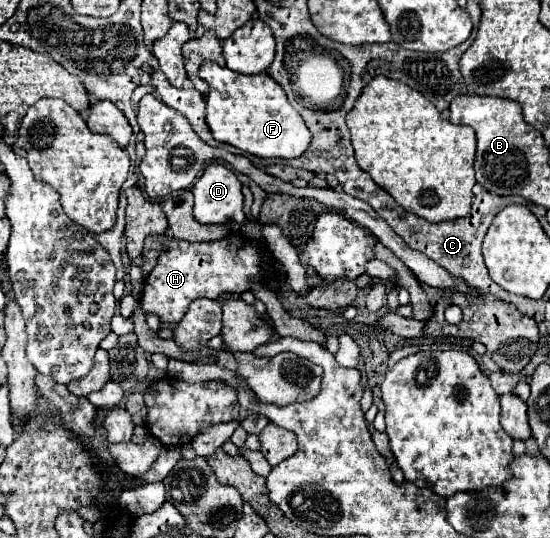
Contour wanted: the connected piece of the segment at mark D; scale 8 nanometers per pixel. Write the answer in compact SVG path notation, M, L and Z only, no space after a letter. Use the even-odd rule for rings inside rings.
M219 163L207 165L199 181L193 185L193 215L199 223L245 223L241 181L231 169Z

